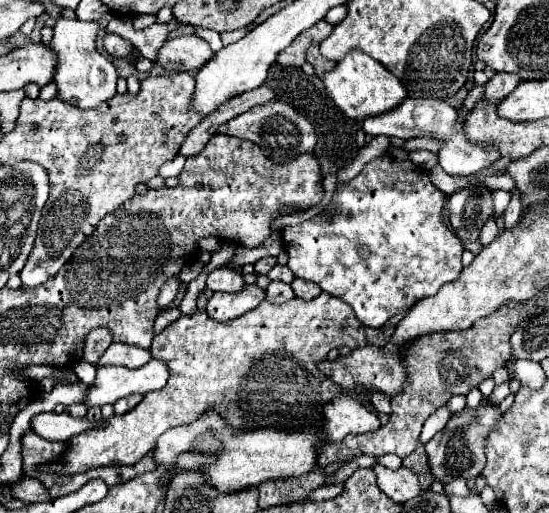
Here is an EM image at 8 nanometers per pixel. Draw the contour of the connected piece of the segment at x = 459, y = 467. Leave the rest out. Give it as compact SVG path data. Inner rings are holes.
M486 401L480 403L480 407L476 411L472 409L464 409L458 415L454 415L446 427L436 433L428 443L426 443L426 457L428 457L428 465L430 465L430 473L436 481L440 483L450 483L456 477L478 477L486 465L486 453L484 453L484 445L486 445L486 435L490 433L490 429L498 423L498 419L502 417L502 413L498 411L496 405L488 405Z

